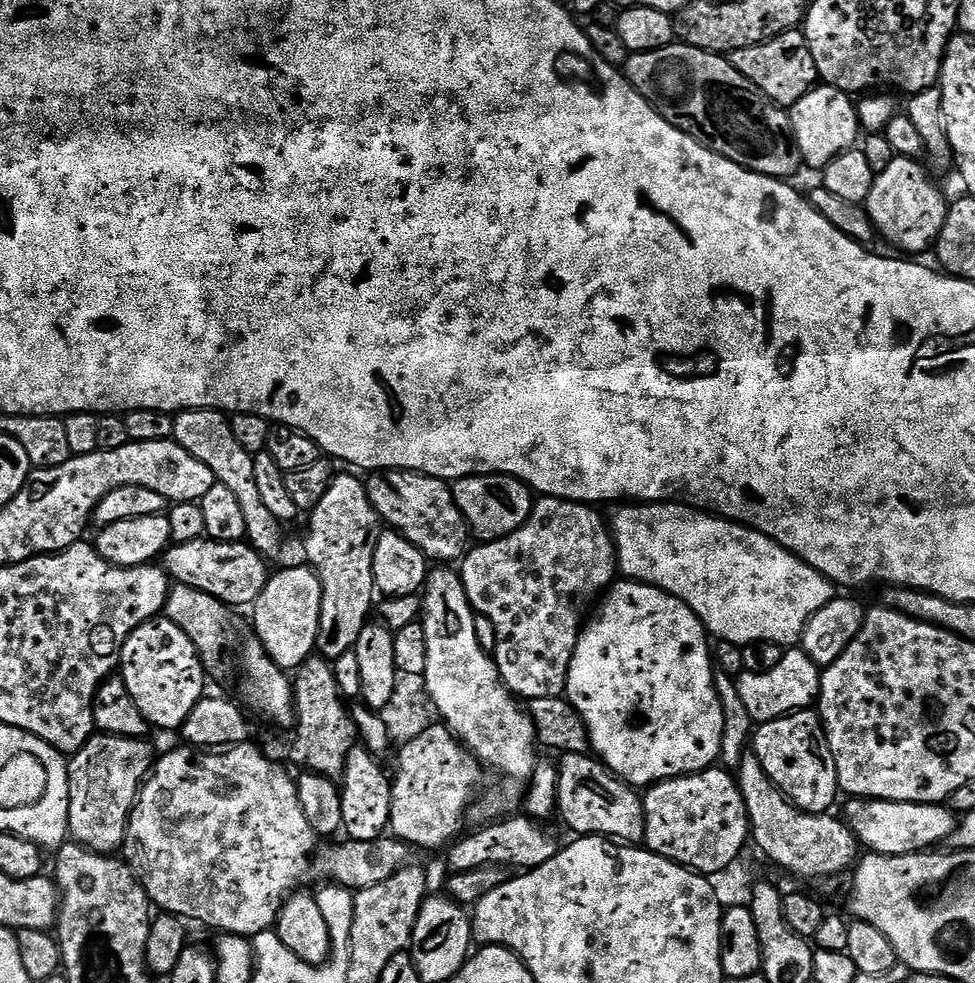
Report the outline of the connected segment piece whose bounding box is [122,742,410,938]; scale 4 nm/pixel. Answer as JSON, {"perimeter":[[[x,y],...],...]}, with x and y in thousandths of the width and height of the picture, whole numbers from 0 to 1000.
{"perimeter":[[[255,755],[235,760],[233,763],[205,763],[202,765],[198,764],[196,760],[188,759],[189,761],[181,761],[177,765],[170,766],[165,773],[163,770],[157,776],[156,784],[152,786],[148,801],[144,804],[144,810],[139,813],[138,820],[135,821],[135,830],[131,834],[131,843],[127,849],[125,871],[134,881],[136,889],[144,894],[144,899],[150,905],[153,916],[165,929],[183,932],[193,938],[202,936],[203,939],[210,940],[213,944],[227,944],[225,946],[227,949],[236,952],[257,954],[267,948],[276,947],[287,933],[287,925],[290,924],[292,916],[309,901],[316,901],[319,895],[344,897],[358,905],[368,905],[388,901],[388,897],[396,897],[396,893],[400,893],[400,889],[404,889],[419,878],[419,860],[398,848],[391,850],[384,857],[367,857],[359,854],[354,854],[353,859],[336,857],[333,858],[336,859],[333,863],[328,863],[324,867],[326,851],[324,845],[318,840],[318,836],[314,836],[314,828],[310,828],[310,820],[306,816],[304,793],[301,790],[295,790],[293,782],[286,781],[277,770],[270,769],[261,758],[262,756]]]}

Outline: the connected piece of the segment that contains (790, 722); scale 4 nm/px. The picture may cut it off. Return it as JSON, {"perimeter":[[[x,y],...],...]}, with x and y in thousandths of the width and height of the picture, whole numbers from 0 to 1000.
{"perimeter":[[[826,722],[824,724],[811,724],[809,728],[803,728],[797,732],[791,732],[790,734],[778,738],[773,745],[773,764],[784,786],[794,796],[794,800],[798,800],[800,807],[803,808],[811,818],[816,819],[816,821],[821,822],[824,826],[836,826],[838,828],[848,827],[850,823],[852,823],[849,821],[856,816],[857,810],[859,811],[862,797],[859,796],[859,787],[855,779],[855,767],[851,767],[851,759],[849,758],[849,752],[845,746],[845,738],[841,736],[840,727],[838,727],[836,723]]]}

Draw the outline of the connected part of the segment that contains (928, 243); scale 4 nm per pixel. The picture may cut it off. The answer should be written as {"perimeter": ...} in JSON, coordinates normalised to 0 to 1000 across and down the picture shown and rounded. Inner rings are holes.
{"perimeter":[[[920,159],[909,173],[898,176],[888,211],[902,243],[916,248],[923,255],[920,257],[935,258],[931,256],[948,256],[951,252],[953,255],[964,241],[974,208],[955,181],[943,162],[929,159]]]}

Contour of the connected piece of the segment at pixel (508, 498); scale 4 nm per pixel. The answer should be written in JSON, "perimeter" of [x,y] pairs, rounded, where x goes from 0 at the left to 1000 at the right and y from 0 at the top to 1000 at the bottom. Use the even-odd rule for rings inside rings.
{"perimeter":[[[479,484],[467,489],[463,493],[466,503],[466,511],[470,519],[476,524],[483,544],[493,545],[493,550],[513,549],[516,545],[522,545],[524,541],[530,541],[542,525],[546,522],[548,512],[547,497],[527,484]]]}

